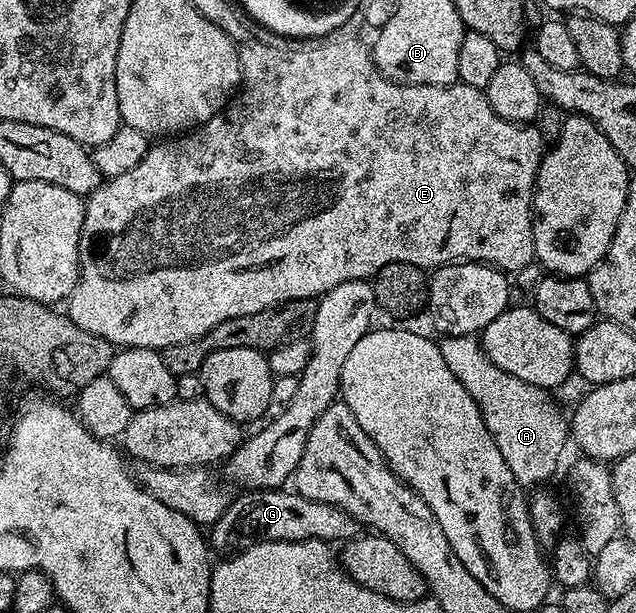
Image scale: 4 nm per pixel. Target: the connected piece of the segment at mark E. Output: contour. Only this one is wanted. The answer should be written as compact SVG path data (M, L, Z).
M331 36L326 40L316 41L314 44L295 44L292 45L295 46L292 50L286 50L283 46L266 46L265 43L254 42L254 40L242 43L239 46L241 85L231 101L219 113L214 114L204 126L197 126L186 134L156 141L132 171L104 181L95 191L86 195L83 207L83 228L79 237L79 283L75 285L74 292L65 302L65 313L67 317L73 320L73 324L77 324L77 328L85 328L85 332L93 332L97 336L101 336L116 348L132 346L133 348L162 352L167 346L181 344L182 342L193 342L195 339L205 336L213 327L221 324L221 320L233 320L233 316L245 316L253 312L261 312L265 308L275 306L278 302L288 302L298 298L315 300L333 288L337 288L337 284L342 282L358 282L370 279L381 268L385 268L385 264L404 262L424 268L436 268L447 263L481 262L485 265L494 266L499 271L512 272L511 270L523 270L530 262L536 261L535 241L531 227L533 199L535 197L535 177L545 153L543 134L538 130L538 125L510 122L501 116L497 116L497 112L493 112L484 91L467 86L461 81L454 82L451 86L406 86L400 82L389 80L375 67L375 59L368 43L366 46L365 43L358 42L355 38L339 37L341 36Z

